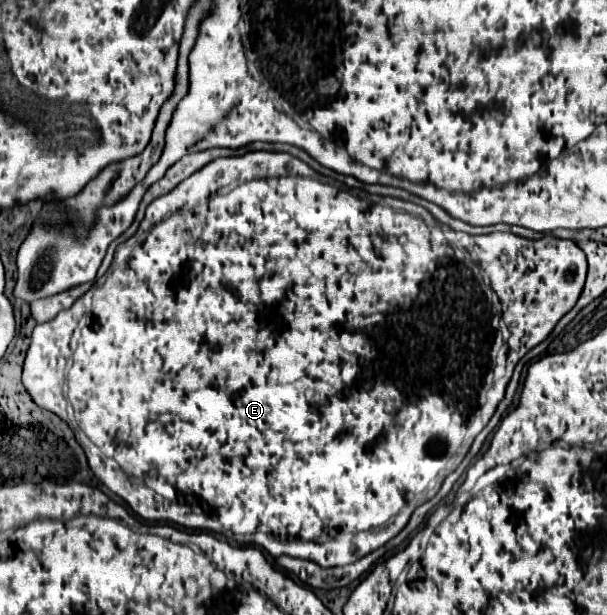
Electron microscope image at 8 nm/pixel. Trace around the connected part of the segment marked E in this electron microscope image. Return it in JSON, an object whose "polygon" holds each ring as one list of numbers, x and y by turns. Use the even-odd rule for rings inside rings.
{"polygon":[[252,151,252,153,246,153,246,155,240,155,240,157,222,157,222,159,214,159,210,161,204,169,196,171,194,175,190,175,184,183,178,183,168,195,156,199,154,203,150,203,147,207,145,216,140,223,140,231,144,232,144,239,140,239,140,243,136,243,136,247,132,249,132,253,122,261,118,263,116,267,112,267,108,273,106,273,106,279,102,285,94,287,94,293,92,293,92,323,88,327,82,329,82,335,72,335,72,331,76,329,80,319,88,313,88,307,82,305,80,301,74,303,68,311,62,311,60,315,56,315,56,319,48,321,48,323,42,323,42,325,36,325,34,331,32,331,32,341,30,341,30,347,26,351,26,361,24,361,24,371,22,371,22,383,24,387,28,389,30,397,34,399,34,403,42,409,48,409,52,413,59,416,63,421,65,421,69,427,72,429,76,440,83,448,85,455,88,460,89,467,98,479,102,479,102,483,112,491,116,493,118,497,122,497,130,509,140,515,142,519,148,519,148,521,172,521,176,525,182,525,186,529,204,529,204,531,214,531,218,533,218,529,224,529,224,531,230,531,230,533,236,533,236,535,256,535,256,545,264,547,270,555,278,557,278,555,290,555,290,557,298,557,298,559,306,559,306,561,314,561,318,563,320,567,340,567,340,565,348,565,348,563,354,563,356,559,372,553,374,549,386,545,392,537,396,537,406,521,410,519,414,510,432,499,439,491,441,484,445,478,451,474,458,465,462,462,467,452,469,451,475,437,483,430,492,417,492,413,496,411,496,405,502,401,502,387,508,385,510,377,512,377,512,369,516,367,516,363,532,349,536,347,538,343,542,343,550,333,552,329,556,327,556,323,576,305,580,293,582,293,582,287,584,287,584,279,586,279,588,271,588,263,584,251,574,243,574,241,566,241,566,239,556,239,552,235,548,237,542,237,538,241,530,241,530,239,522,239,514,233,490,233,490,235,468,235,468,233,454,231,450,227,439,223,433,215,427,210,410,203,410,201,402,201,402,199,390,197,390,196,379,196,375,194,367,193,367,198,359,197,358,195,352,193,350,189,340,189,340,185,330,185,330,183,322,183,316,179,316,173,306,165,302,163,300,159,296,159,294,155,290,153,270,153,270,151],[482,275,488,275,490,277,490,289,484,285,482,281],[498,295,500,299,500,305,502,305,502,327,500,327,500,335,496,337,496,323,494,323,494,317,492,313,486,313,490,311,488,307,480,307,480,299,484,299,486,303],[508,339,508,359,504,363,504,367,498,365,498,353,494,353,494,343,506,343]]}

